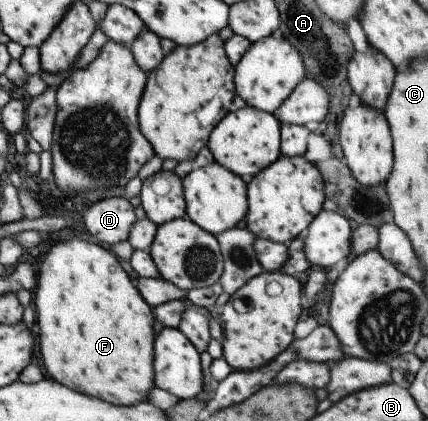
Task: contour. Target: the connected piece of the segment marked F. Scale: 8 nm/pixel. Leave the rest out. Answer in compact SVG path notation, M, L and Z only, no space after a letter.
M78 236L52 243L53 247L44 255L45 260L43 260L38 271L37 284L33 290L33 294L35 294L33 309L35 310L37 343L39 348L41 348L41 356L43 356L43 364L47 374L59 384L65 385L75 392L97 397L114 405L137 405L147 402L149 392L153 390L153 387L156 387L154 383L154 340L156 339L156 335L153 333L154 316L153 309L141 296L134 281L131 279L130 270L121 267L119 259L112 252L103 249L100 244L91 244L87 240L81 240Z

